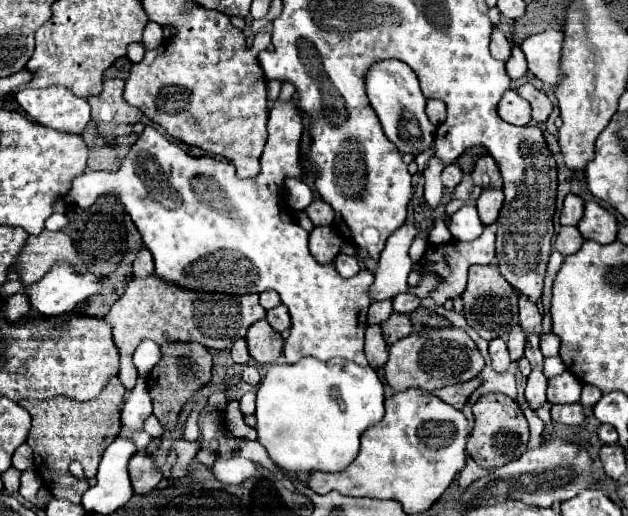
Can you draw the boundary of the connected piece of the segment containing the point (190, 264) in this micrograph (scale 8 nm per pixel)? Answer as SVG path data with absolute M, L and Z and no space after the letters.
M275 102L269 114L269 140L261 156L263 178L241 180L235 176L235 166L227 160L193 158L185 154L177 144L169 142L157 128L145 126L139 140L129 150L117 172L83 172L72 181L65 200L79 208L89 208L101 194L117 194L131 214L145 246L153 254L155 274L167 282L183 286L187 290L227 292L227 294L261 294L263 290L275 290L281 302L289 308L291 330L285 340L285 360L289 364L299 358L313 356L317 360L331 360L335 356L351 360L359 366L367 366L363 354L363 336L367 328L367 308L371 304L367 296L369 272L361 270L355 278L341 278L333 264L319 264L307 248L309 234L293 220L291 210L283 206L281 194L287 178L305 180L307 174L301 168L301 134L303 116L295 102Z

